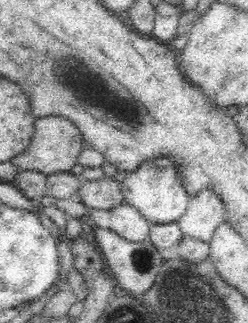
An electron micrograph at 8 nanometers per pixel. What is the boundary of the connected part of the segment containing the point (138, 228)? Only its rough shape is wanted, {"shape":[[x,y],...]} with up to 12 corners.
{"shape":[[127,202],[110,209],[110,227],[125,240],[147,240],[150,224]]}

